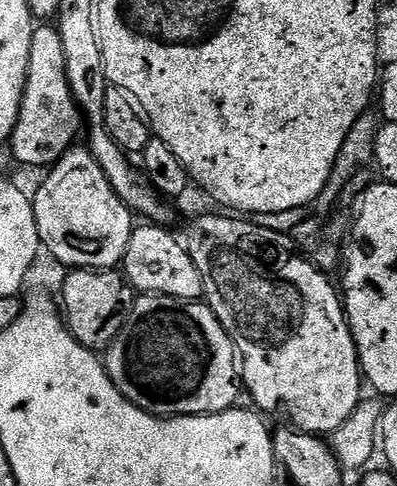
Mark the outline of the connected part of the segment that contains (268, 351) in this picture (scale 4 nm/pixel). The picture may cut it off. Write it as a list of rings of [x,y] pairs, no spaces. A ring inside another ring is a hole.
[[[220,215],[224,216],[200,216],[190,221],[186,247],[198,274],[202,274],[203,299],[236,348],[243,387],[254,396],[261,413],[281,412],[297,432],[323,437],[338,430],[360,405],[362,373],[337,289],[335,292],[328,281],[331,279],[298,251],[291,235],[264,229],[248,218]]]

